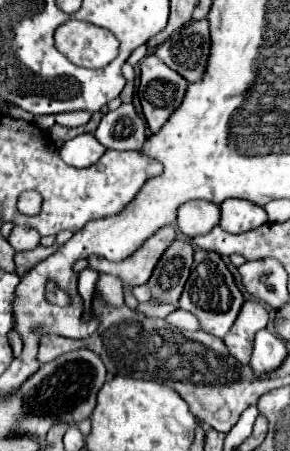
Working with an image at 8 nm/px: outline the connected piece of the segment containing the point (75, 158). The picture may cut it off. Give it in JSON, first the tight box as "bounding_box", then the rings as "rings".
{"bounding_box":[59,133,107,169],"rings":[[[83,133],[83,135],[77,135],[69,141],[65,141],[59,149],[59,157],[67,165],[83,169],[83,167],[95,165],[105,151],[107,149],[91,133]]]}

